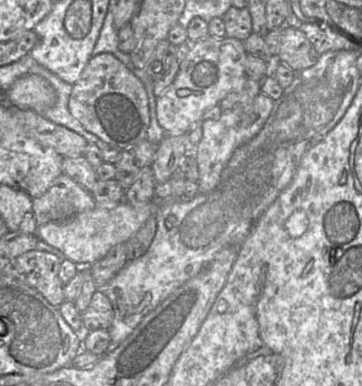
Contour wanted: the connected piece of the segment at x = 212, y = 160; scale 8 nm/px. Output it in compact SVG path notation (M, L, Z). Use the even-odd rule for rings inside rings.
M261 92L258 95L259 98L254 104L248 103L244 106L226 110L219 119L205 120L201 124L202 138L194 146L194 155L199 168L199 179L197 182L200 193L208 193L217 187L221 173L234 151L255 137L266 123L275 101Z

